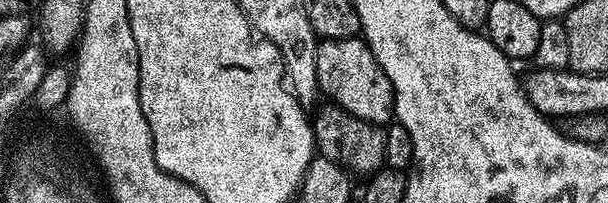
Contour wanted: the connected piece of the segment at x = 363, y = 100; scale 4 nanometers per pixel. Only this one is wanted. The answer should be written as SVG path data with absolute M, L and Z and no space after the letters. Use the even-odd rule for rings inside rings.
M361 36L344 39L322 39L316 51L316 79L318 88L327 93L333 104L373 125L387 126L394 117L394 92L384 67L376 63L376 55Z

